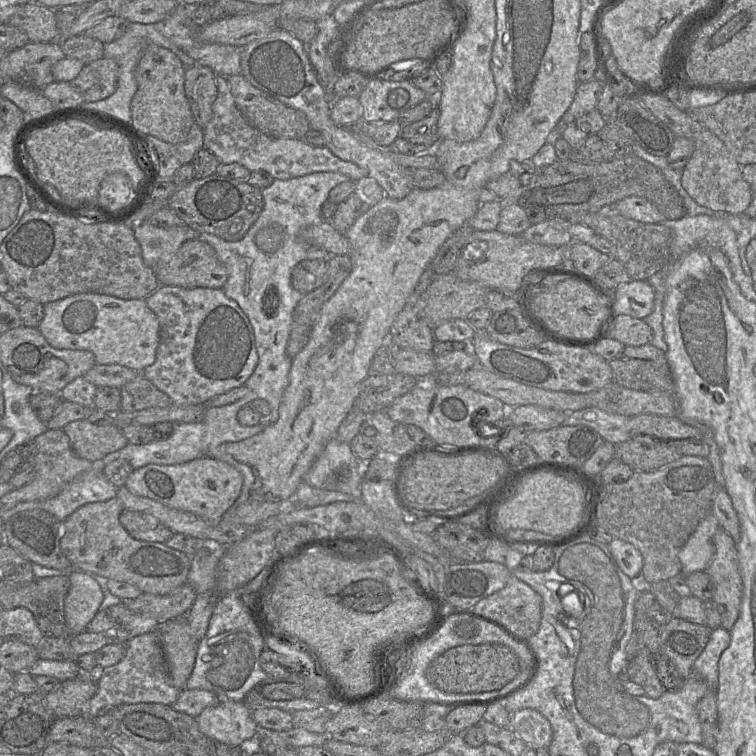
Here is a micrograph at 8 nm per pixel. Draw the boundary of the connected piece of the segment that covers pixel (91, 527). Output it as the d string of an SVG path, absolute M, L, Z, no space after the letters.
M120 498L91 502L62 522L61 550L75 569L91 575L128 582L142 593L165 595L187 583L191 557L165 543L133 538L120 522L124 506Z

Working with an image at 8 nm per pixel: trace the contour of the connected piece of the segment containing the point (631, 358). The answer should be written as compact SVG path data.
M650 343L626 346L609 364L613 382L625 388L674 394L675 386L666 354Z

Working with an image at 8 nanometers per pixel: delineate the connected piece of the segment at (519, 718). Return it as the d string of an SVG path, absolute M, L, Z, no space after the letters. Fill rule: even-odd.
M530 708L510 713L509 729L533 749L548 748L553 738L553 730L547 718Z

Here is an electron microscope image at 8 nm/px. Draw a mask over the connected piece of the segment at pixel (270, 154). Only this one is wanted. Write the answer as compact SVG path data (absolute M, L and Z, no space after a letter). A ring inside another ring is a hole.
M216 75L217 98L212 117L203 129L203 148L213 153L221 164L237 163L251 172L266 171L274 179L288 180L316 172L338 172L350 180L360 181L367 176L367 170L357 164L344 161L334 155L327 146L316 147L303 139L272 138L252 127L236 106L228 80Z

